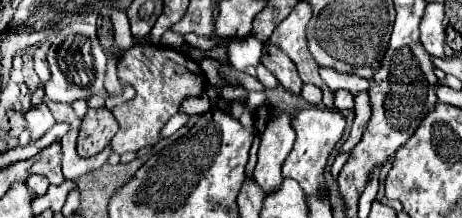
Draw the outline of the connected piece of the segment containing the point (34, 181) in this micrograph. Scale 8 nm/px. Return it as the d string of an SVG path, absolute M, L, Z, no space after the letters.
M31 176L27 180L27 188L35 194L35 196L43 196L47 192L47 186L49 186L49 180L45 176Z

